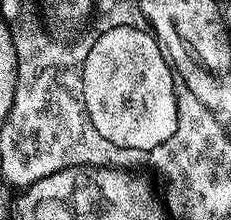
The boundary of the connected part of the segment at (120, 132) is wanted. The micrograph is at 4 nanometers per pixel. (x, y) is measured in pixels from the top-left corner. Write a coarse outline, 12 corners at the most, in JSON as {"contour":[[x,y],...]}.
{"contour":[[148,29],[113,30],[85,72],[88,123],[147,154],[171,138],[177,80]]}

